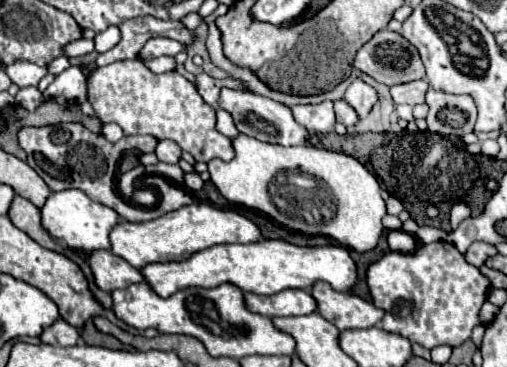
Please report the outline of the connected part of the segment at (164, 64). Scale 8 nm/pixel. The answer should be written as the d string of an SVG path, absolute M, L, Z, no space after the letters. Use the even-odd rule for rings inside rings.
M137 56L139 62L143 62L151 72L155 74L163 74L163 72L169 72L169 70L175 70L175 58L151 58L151 60L143 60L141 56Z

